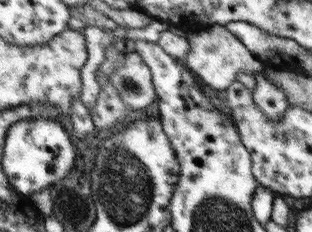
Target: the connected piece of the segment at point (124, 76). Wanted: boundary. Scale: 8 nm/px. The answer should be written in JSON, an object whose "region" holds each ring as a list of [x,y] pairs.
{"region":[[[135,51],[124,54],[124,63],[109,77],[118,98],[130,109],[144,109],[157,95],[151,84],[149,67]]]}

